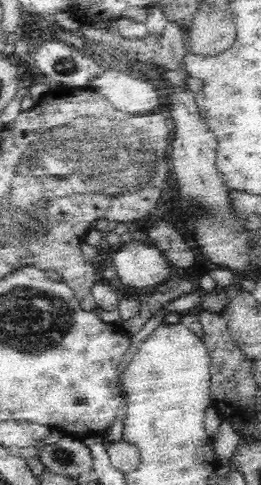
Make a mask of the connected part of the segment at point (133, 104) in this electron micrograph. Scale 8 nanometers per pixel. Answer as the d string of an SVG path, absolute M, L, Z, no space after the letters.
M112 70L92 82L91 90L102 93L116 110L130 115L158 112L158 92L144 79Z

